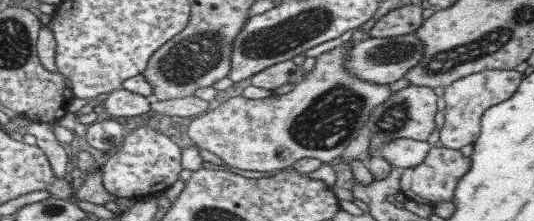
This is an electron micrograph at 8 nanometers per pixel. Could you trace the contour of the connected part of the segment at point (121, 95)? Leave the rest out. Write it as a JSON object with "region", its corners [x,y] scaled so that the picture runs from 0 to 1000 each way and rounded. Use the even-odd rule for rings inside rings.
{"region":[[[225,398],[195,434],[195,502],[210,525],[210,538],[221,529],[255,529],[279,516],[285,498],[287,452],[275,434],[236,412]]]}

